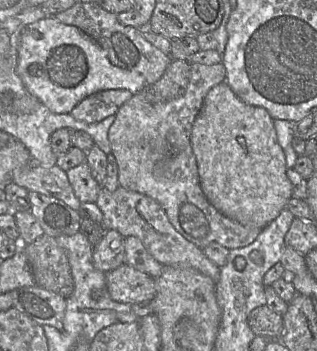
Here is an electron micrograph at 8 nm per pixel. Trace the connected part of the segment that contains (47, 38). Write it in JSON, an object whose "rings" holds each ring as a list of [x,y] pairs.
{"rings":[[[54,16],[29,24],[22,31],[16,73],[31,94],[58,114],[70,113],[80,101],[101,91],[125,89],[136,94],[146,87],[141,74],[113,65],[104,49],[91,37]]]}

